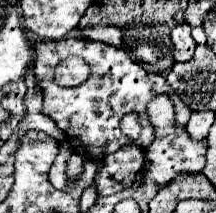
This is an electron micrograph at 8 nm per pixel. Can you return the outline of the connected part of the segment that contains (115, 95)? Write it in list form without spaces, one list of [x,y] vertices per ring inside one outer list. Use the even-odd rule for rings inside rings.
[[[71,36],[61,38],[61,40],[35,40],[33,48],[35,48],[33,70],[35,70],[37,82],[43,90],[41,112],[45,116],[49,116],[51,120],[55,120],[55,124],[67,134],[67,140],[69,140],[73,152],[77,152],[81,156],[91,156],[91,160],[103,160],[103,156],[113,154],[119,148],[123,148],[125,144],[129,144],[131,140],[127,136],[123,136],[121,128],[119,128],[121,118],[129,112],[139,114],[139,122],[141,122],[141,134],[135,140],[135,144],[139,148],[149,146],[149,142],[153,142],[155,130],[147,120],[145,108],[147,108],[147,102],[157,94],[167,94],[173,100],[177,122],[181,126],[185,126],[191,116],[189,106],[183,104],[183,100],[173,92],[173,88],[167,84],[167,80],[163,76],[145,72],[121,48],[101,44],[101,42],[91,42],[85,38],[71,38]],[[65,56],[79,56],[89,64],[91,76],[85,84],[81,84],[77,88],[61,88],[53,82],[53,70],[55,70],[57,62]]]

